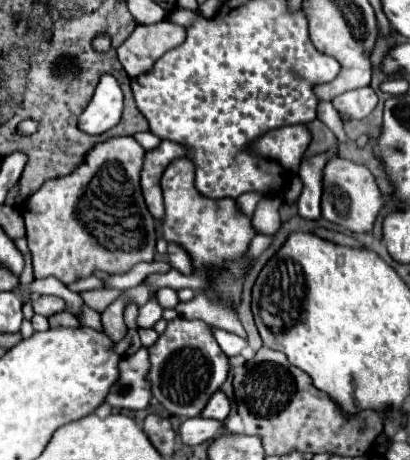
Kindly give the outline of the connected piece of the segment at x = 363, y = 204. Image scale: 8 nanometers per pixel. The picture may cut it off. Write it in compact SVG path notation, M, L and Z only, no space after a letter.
M336 157L324 167L324 195L322 195L322 217L336 223L352 233L370 233L380 209L386 205L374 175L364 167L348 159Z

